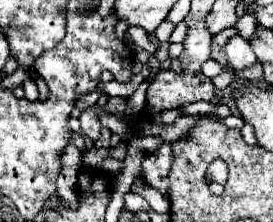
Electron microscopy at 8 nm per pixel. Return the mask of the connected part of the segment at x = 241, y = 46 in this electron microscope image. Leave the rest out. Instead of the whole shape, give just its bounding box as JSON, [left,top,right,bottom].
[225,36,257,72]

